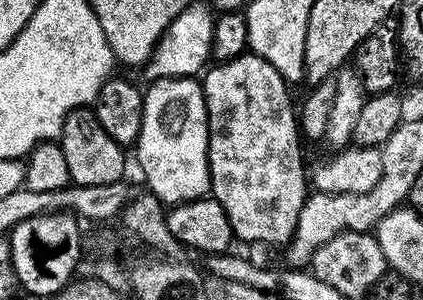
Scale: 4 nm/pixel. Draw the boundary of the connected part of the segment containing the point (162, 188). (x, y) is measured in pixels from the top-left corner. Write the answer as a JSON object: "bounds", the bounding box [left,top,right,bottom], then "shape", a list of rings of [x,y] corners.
{"bounds":[135,76,210,204],"shape":[[[171,76],[155,79],[144,88],[143,129],[135,144],[137,163],[145,174],[148,190],[162,204],[186,203],[192,199],[204,199],[210,194],[209,186],[209,114],[205,104],[204,86],[196,78]]]}

